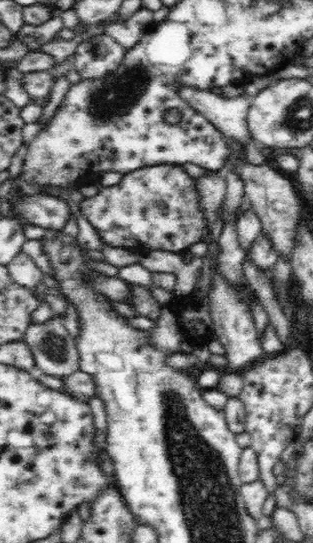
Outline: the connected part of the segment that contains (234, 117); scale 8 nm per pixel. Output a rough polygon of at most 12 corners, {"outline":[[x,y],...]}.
{"outline":[[181,86],[179,97],[231,139],[252,138],[251,98]]}

